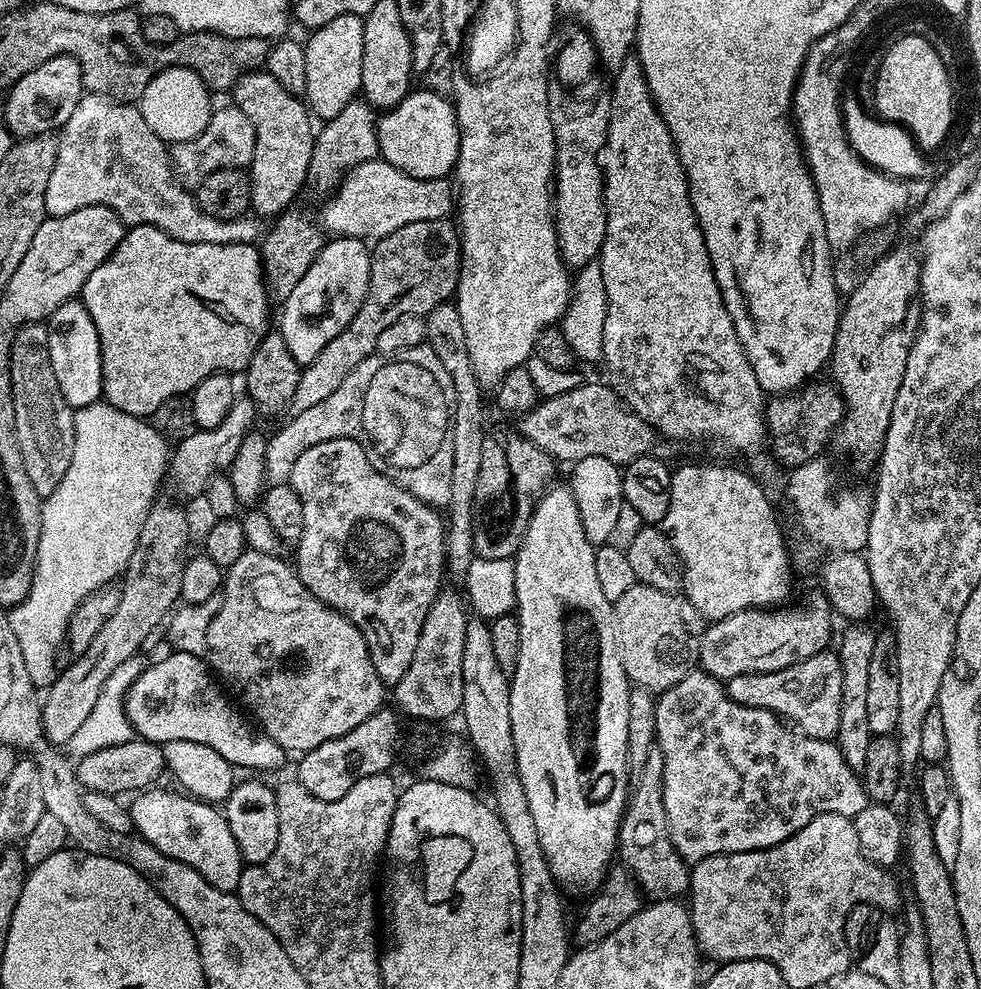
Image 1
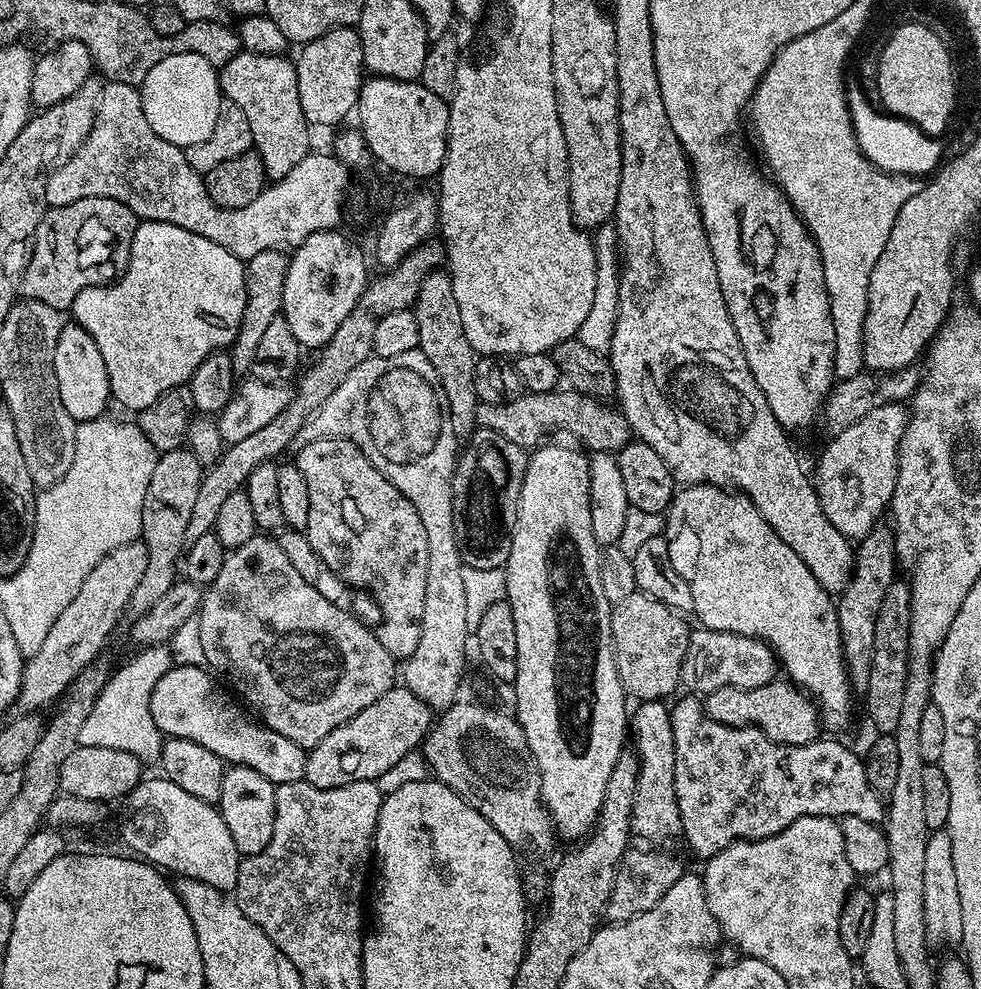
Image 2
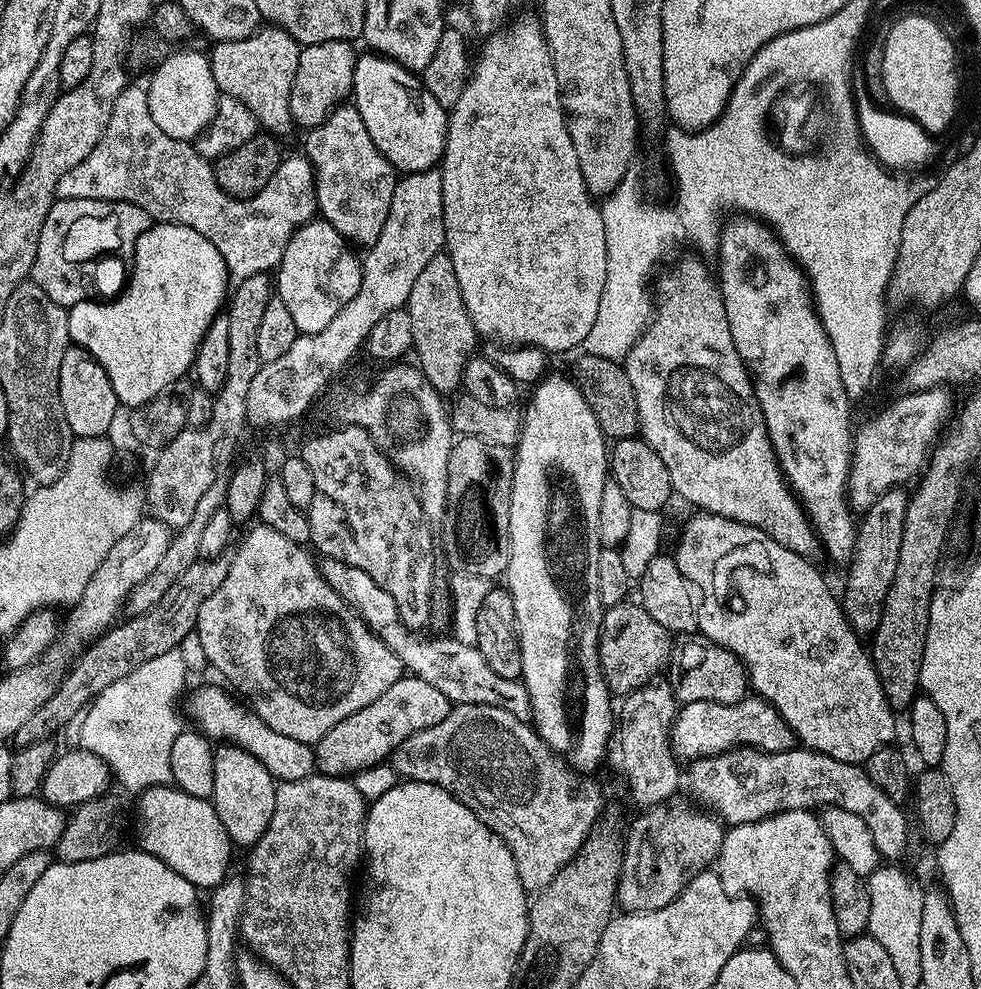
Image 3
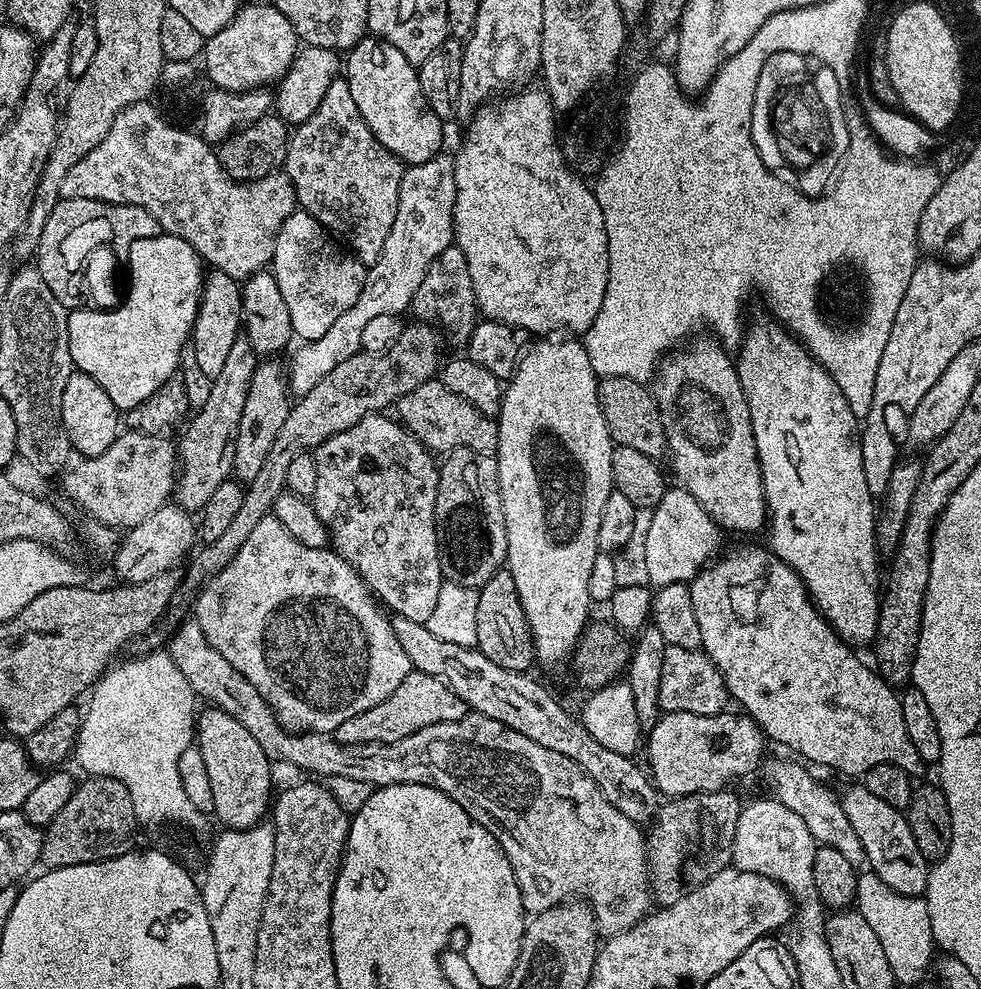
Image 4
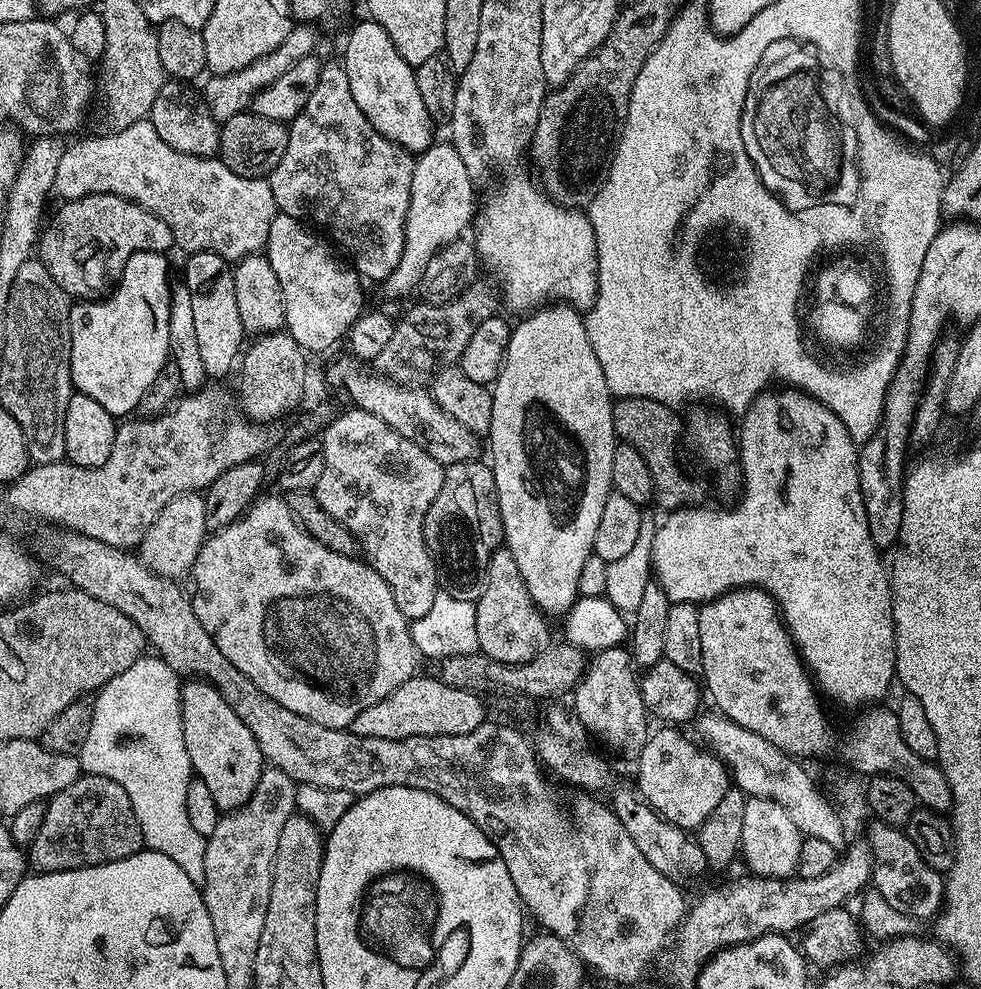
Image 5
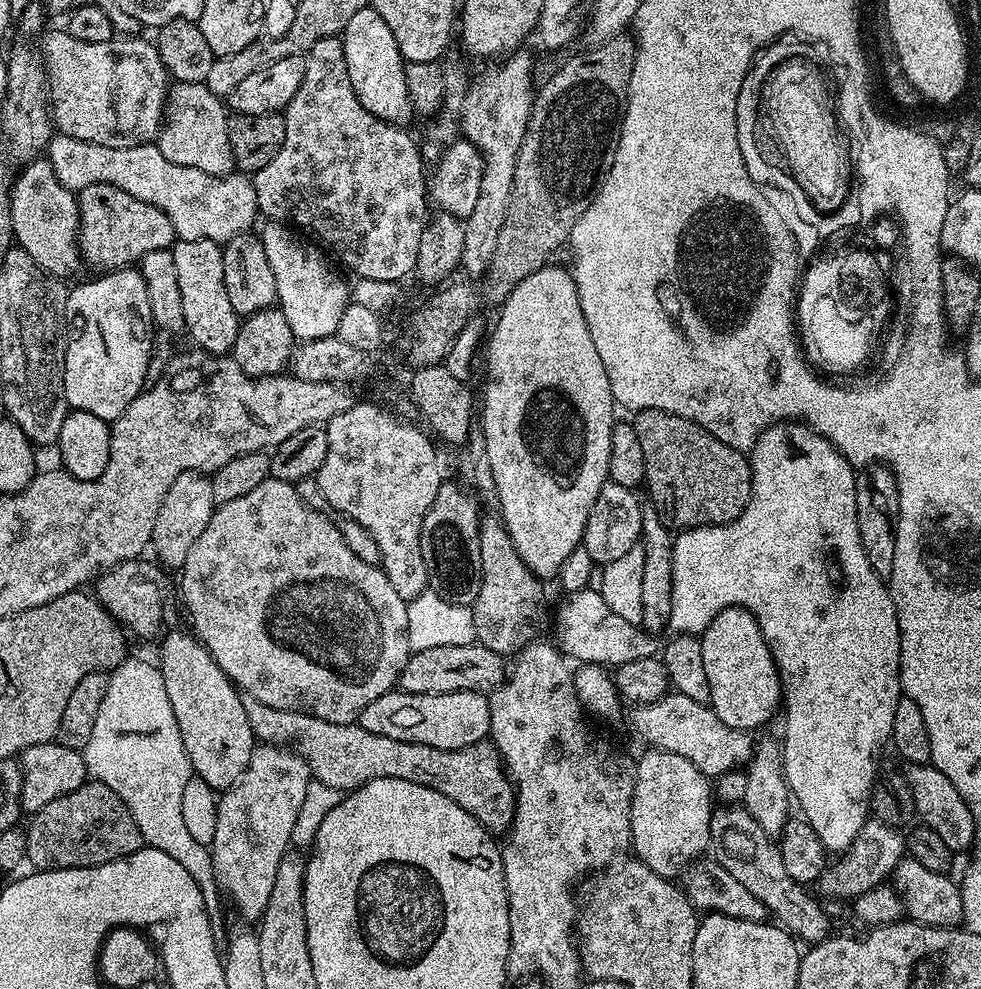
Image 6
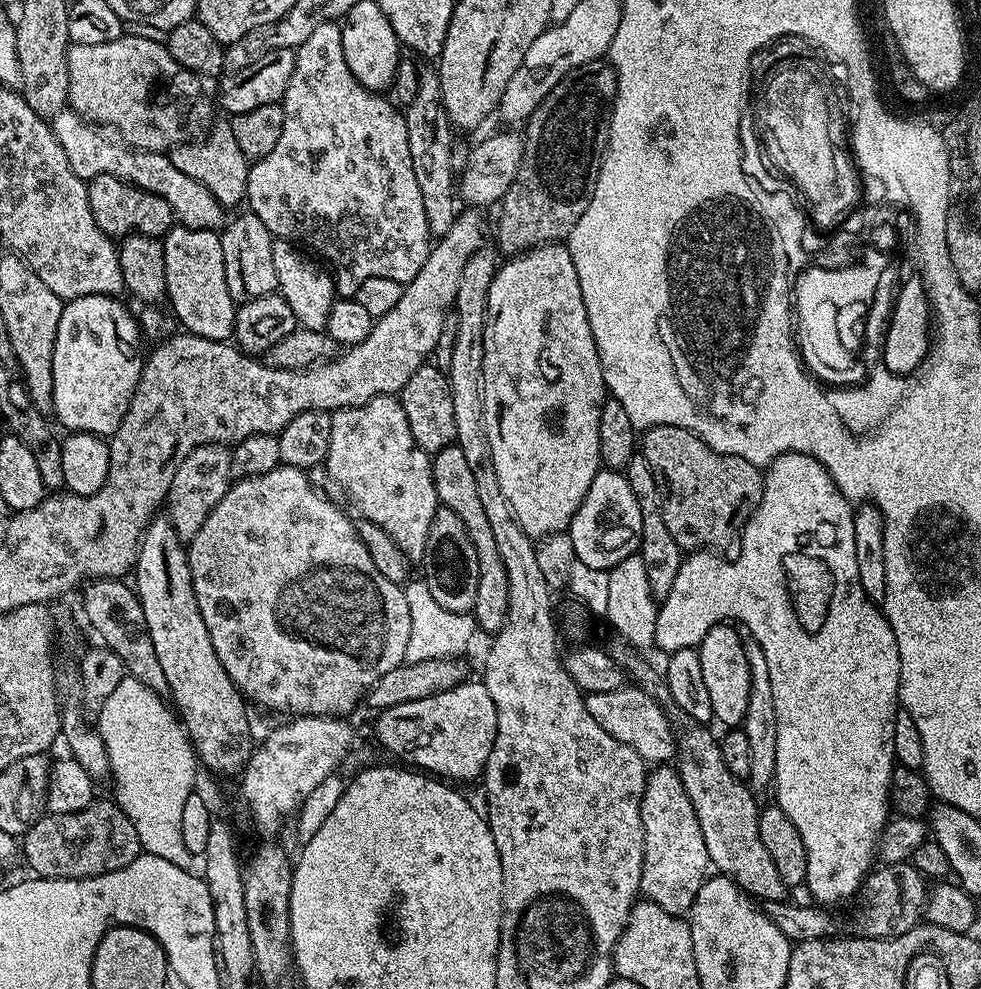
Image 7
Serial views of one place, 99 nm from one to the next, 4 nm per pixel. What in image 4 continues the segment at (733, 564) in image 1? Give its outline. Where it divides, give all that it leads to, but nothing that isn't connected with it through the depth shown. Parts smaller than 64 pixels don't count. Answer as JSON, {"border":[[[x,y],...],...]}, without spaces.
{"border":[[[744,544],[741,548],[732,548],[728,553],[726,552],[701,568],[690,582],[690,598],[694,606],[694,618],[698,618],[698,630],[702,630],[700,648],[712,659],[714,666],[718,666],[724,684],[728,687],[729,697],[735,703],[737,700],[744,707],[741,709],[763,730],[765,737],[771,743],[773,740],[774,743],[781,744],[782,747],[789,748],[792,752],[797,752],[797,754],[792,754],[809,765],[821,764],[822,767],[833,768],[834,771],[841,772],[844,776],[856,776],[852,778],[862,778],[874,766],[882,766],[883,764],[893,764],[909,774],[915,774],[919,768],[922,768],[918,750],[914,750],[914,742],[910,742],[910,734],[906,734],[906,721],[902,719],[902,706],[897,689],[886,683],[881,678],[879,671],[873,670],[871,667],[868,669],[852,653],[855,651],[837,636],[832,625],[820,615],[820,609],[812,603],[812,598],[808,595],[808,588],[802,582],[799,574],[764,546],[759,548],[756,544]]]}

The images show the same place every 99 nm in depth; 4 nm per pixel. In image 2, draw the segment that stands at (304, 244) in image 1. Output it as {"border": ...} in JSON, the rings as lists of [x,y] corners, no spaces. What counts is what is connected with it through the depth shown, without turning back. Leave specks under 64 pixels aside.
{"border":[[[271,248],[264,250],[262,254],[254,254],[254,258],[250,258],[246,262],[244,269],[246,310],[242,312],[242,326],[230,346],[234,370],[238,374],[251,373],[262,334],[270,327],[270,322],[274,322],[274,318],[281,315],[284,307],[284,287],[286,286],[286,270],[289,259],[287,251]]]}

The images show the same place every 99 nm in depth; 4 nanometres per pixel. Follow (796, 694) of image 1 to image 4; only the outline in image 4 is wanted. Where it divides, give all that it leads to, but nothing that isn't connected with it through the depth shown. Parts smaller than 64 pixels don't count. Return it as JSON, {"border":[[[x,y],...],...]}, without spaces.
{"border":[[[725,710],[716,716],[699,716],[689,712],[665,712],[657,719],[646,734],[646,768],[657,793],[679,798],[699,792],[718,792],[731,785],[728,783],[735,776],[744,776],[751,768],[761,767],[766,745],[763,730],[747,714],[731,716],[730,713]]]}

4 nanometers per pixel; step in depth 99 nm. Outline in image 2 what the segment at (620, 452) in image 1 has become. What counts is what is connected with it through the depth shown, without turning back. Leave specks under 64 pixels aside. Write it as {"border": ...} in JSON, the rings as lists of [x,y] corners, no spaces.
{"border":[[[557,390],[554,392],[525,391],[523,396],[514,398],[514,402],[505,404],[479,404],[476,408],[476,423],[486,430],[502,434],[510,442],[526,450],[537,447],[551,432],[565,432],[577,445],[583,446],[589,453],[617,453],[633,439],[634,433],[619,407],[611,403],[595,400],[581,392]]]}

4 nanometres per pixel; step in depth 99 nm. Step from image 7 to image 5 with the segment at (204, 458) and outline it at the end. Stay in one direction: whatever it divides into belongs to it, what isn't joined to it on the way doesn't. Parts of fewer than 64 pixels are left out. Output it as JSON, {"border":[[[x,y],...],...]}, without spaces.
{"border":[[[184,492],[171,500],[146,530],[138,545],[140,561],[154,574],[179,581],[180,576],[187,577],[191,573],[209,532],[203,495],[200,492]]]}

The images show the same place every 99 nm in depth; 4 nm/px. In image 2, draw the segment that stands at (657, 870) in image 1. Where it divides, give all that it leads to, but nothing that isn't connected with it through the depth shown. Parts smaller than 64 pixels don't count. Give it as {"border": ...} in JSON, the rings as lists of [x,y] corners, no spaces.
{"border":[[[646,700],[635,705],[634,711],[630,716],[630,740],[632,740],[636,745],[634,745],[634,751],[638,759],[640,760],[640,765],[638,766],[638,791],[634,794],[634,814],[630,818],[630,826],[632,827],[633,837],[639,838],[641,836],[641,841],[647,842],[652,846],[660,846],[663,840],[677,840],[681,839],[682,833],[680,830],[680,815],[678,814],[678,798],[674,794],[674,730],[672,729],[672,714],[667,703],[661,702],[659,700]]]}

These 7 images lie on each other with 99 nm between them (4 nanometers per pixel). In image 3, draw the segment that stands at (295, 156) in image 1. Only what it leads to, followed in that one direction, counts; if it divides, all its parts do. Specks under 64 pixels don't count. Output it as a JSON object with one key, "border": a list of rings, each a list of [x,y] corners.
{"border":[[[261,26],[255,34],[237,40],[221,40],[211,45],[212,52],[208,56],[210,70],[213,71],[214,82],[219,91],[230,98],[238,98],[254,114],[257,125],[272,134],[293,131],[290,114],[290,86],[294,86],[294,74],[298,74],[298,58],[300,45],[286,30],[275,26]]]}

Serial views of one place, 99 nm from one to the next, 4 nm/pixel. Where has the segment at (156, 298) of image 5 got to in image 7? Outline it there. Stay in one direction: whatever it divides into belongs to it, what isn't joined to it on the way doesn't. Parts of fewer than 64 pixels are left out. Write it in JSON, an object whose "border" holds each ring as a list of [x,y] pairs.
{"border":[[[83,296],[77,300],[67,301],[62,310],[62,318],[58,318],[58,334],[54,342],[54,390],[52,391],[52,412],[54,413],[55,423],[61,424],[64,430],[68,432],[89,432],[95,436],[103,436],[111,438],[118,430],[118,426],[122,422],[122,418],[126,414],[126,410],[132,401],[134,390],[140,381],[140,372],[144,369],[145,357],[140,356],[140,340],[142,341],[142,333],[137,317],[128,313],[128,308],[123,304],[123,299],[114,296]]]}

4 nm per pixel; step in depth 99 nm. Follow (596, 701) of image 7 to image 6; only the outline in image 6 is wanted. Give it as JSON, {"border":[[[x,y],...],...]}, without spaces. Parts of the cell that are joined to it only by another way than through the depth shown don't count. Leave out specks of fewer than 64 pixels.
{"border":[[[669,694],[658,702],[650,702],[649,704],[641,704],[633,707],[632,711],[632,728],[645,740],[645,745],[655,746],[673,752],[674,754],[682,754],[682,758],[686,758],[690,762],[694,762],[694,766],[698,766],[698,770],[702,770],[704,775],[709,778],[715,776],[723,777],[725,774],[732,774],[737,771],[736,768],[747,765],[752,758],[754,749],[754,740],[747,731],[735,728],[734,726],[726,726],[726,722],[722,722],[722,718],[718,718],[718,714],[714,714],[714,710],[708,704],[699,704],[694,702],[694,698],[686,698],[679,694]]]}

